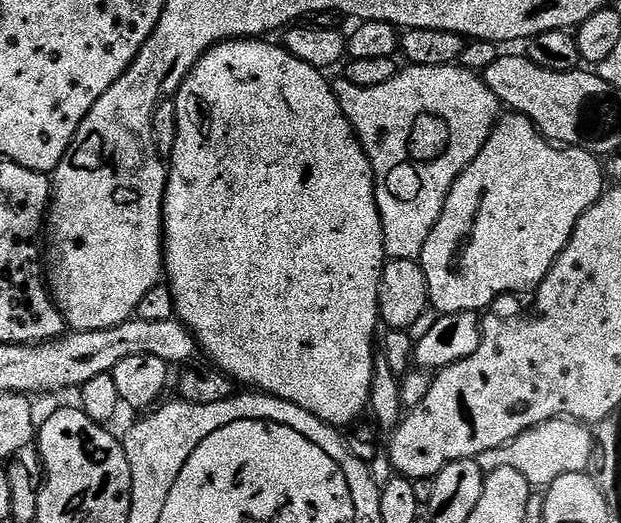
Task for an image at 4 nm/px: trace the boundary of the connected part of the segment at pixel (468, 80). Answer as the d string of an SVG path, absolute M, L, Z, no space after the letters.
M458 63L441 67L407 65L389 83L381 83L381 87L357 87L352 81L340 79L334 82L333 88L341 111L359 136L375 172L375 198L388 258L414 261L423 254L425 239L429 239L429 231L433 231L453 183L477 159L499 122L501 106L497 95L489 91L480 74Z

